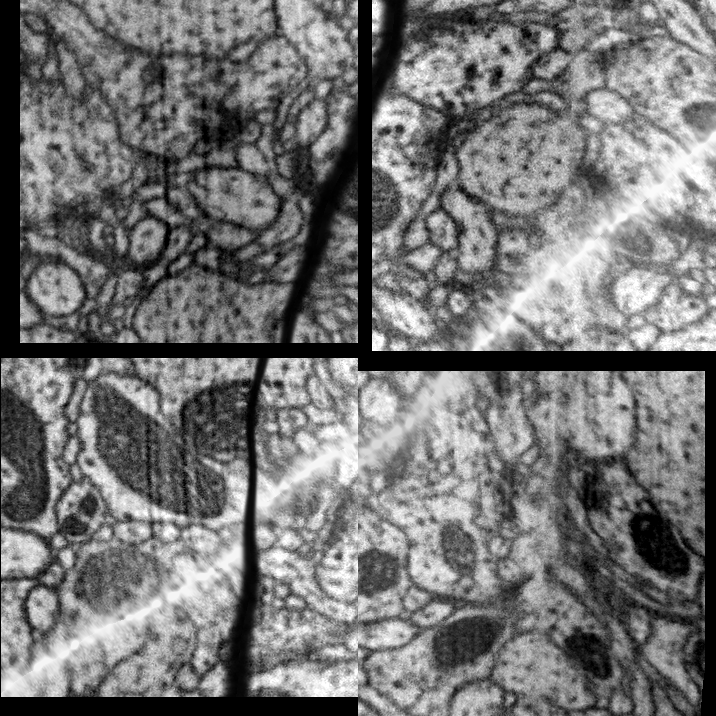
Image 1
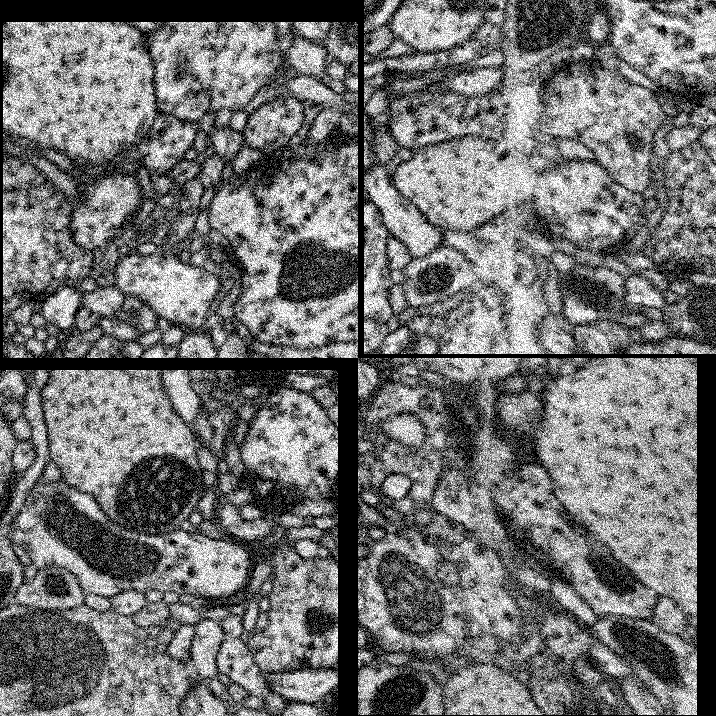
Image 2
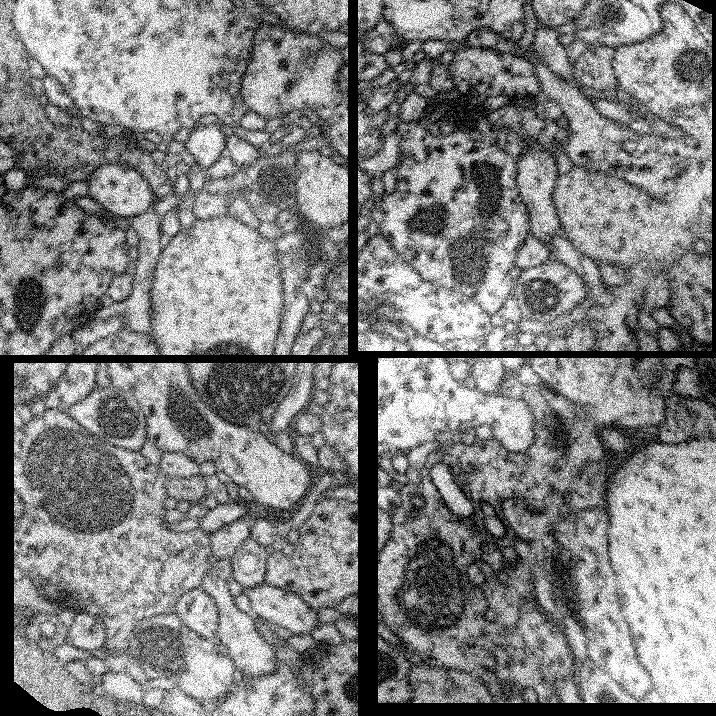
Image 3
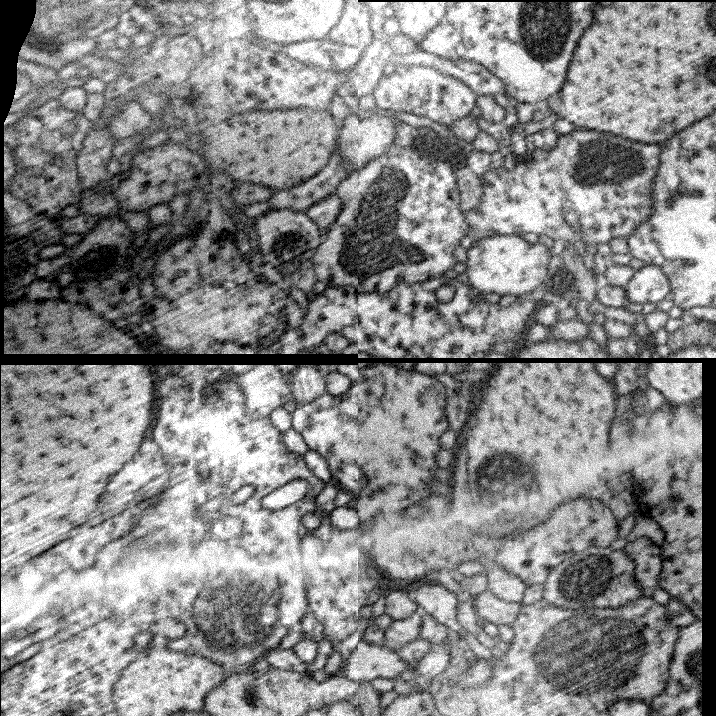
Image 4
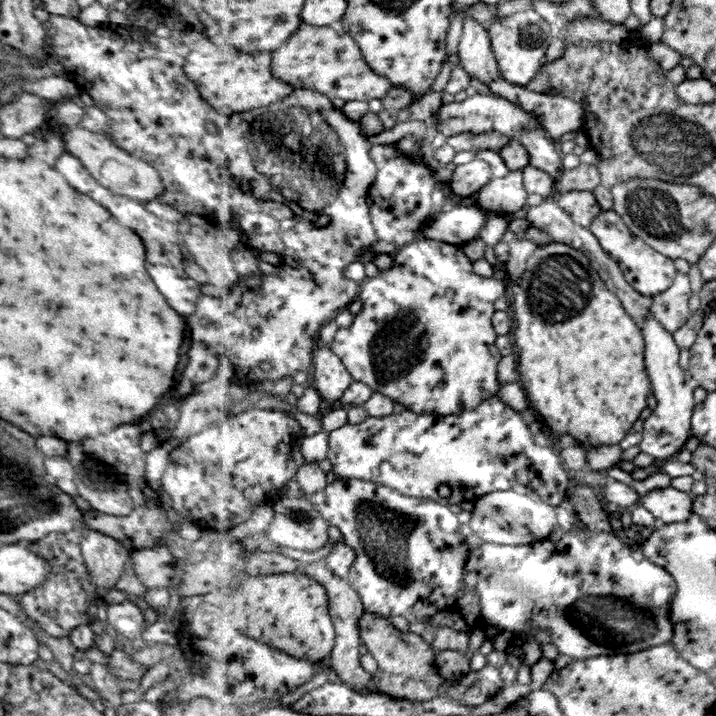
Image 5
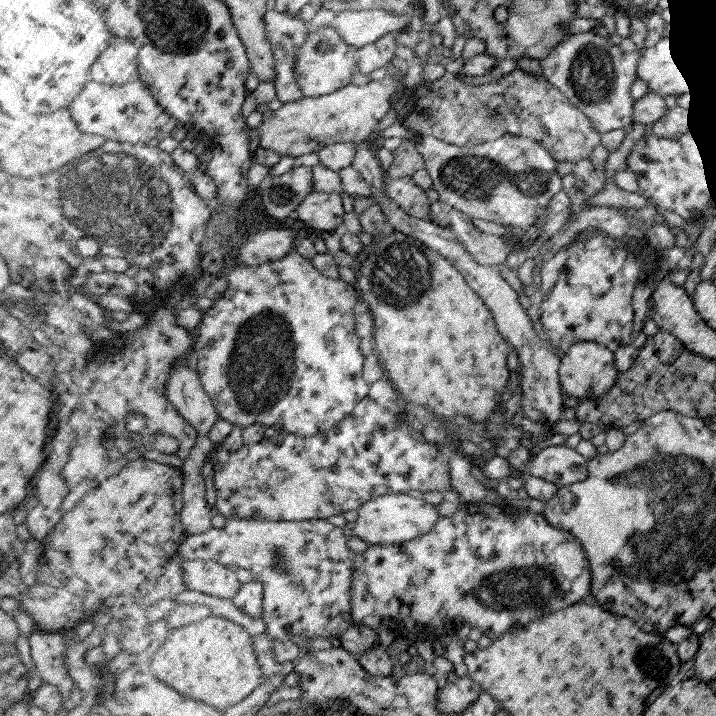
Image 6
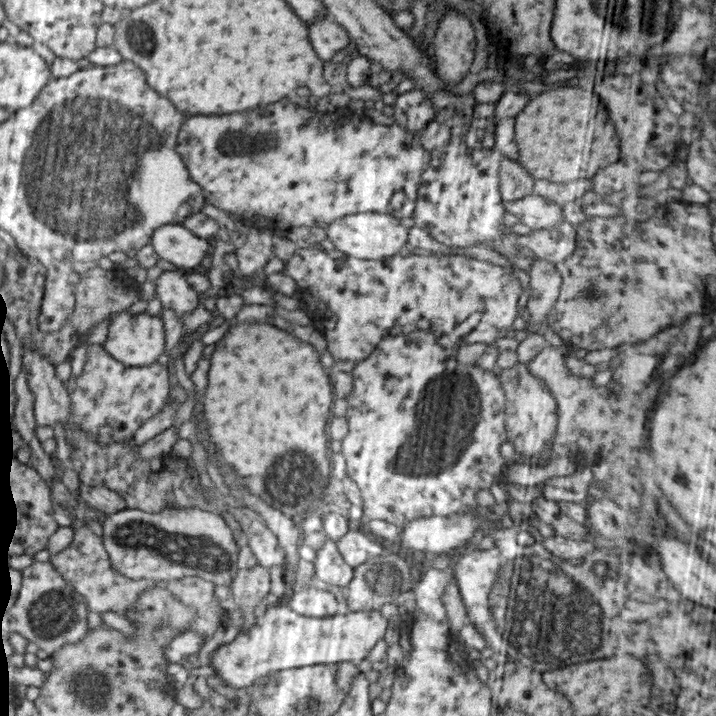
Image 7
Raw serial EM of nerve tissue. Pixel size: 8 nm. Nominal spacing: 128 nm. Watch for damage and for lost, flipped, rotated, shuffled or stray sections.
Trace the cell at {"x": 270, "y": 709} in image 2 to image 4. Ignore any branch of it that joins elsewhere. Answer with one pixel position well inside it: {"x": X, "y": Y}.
{"x": 400, "y": 632}

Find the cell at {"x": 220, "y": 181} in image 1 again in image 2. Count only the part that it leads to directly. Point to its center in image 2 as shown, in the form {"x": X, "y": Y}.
{"x": 180, "y": 294}

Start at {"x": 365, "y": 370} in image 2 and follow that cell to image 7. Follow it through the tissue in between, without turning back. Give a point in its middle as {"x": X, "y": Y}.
{"x": 531, "y": 415}

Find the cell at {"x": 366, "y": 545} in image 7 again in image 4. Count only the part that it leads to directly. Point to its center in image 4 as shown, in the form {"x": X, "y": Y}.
{"x": 432, "y": 597}

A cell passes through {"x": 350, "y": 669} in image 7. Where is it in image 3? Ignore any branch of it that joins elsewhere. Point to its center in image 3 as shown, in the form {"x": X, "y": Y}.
{"x": 164, "y": 647}

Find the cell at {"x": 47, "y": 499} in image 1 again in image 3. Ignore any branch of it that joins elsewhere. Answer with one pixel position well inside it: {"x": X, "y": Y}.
{"x": 36, "y": 268}

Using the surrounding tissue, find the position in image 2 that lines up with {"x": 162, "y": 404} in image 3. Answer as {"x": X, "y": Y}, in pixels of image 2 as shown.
{"x": 87, "y": 552}

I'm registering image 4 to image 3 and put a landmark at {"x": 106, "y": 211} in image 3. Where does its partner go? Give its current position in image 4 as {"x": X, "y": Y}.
{"x": 689, "y": 397}

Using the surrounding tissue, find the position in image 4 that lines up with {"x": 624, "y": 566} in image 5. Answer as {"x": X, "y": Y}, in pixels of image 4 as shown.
{"x": 609, "y": 223}

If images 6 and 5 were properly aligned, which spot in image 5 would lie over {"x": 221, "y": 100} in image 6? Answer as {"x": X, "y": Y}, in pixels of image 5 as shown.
{"x": 422, "y": 73}

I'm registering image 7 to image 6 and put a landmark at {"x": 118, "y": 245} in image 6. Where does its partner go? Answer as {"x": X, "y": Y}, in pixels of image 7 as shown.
{"x": 556, "y": 567}

